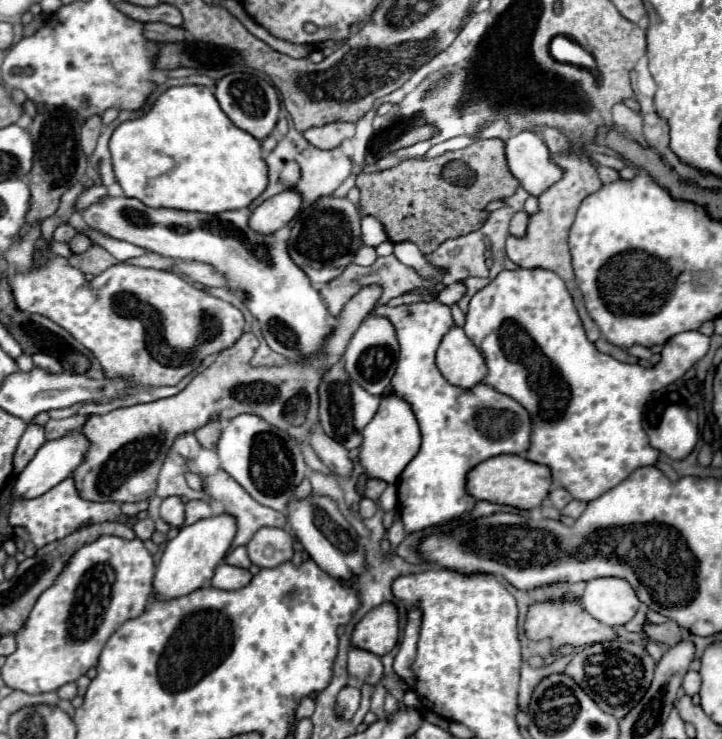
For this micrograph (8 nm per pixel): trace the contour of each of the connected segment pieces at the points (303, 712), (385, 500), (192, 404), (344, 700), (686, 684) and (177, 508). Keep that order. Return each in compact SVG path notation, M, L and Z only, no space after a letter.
M305 697L297 709L297 715L295 715L295 723L299 723L301 719L307 719L309 715L313 715L313 707L315 707L315 701L311 697Z
M389 484L389 487L385 489L385 493L379 497L379 503L381 503L381 507L385 509L385 511L389 511L389 509L393 509L395 505L398 504L398 492L397 492L396 484Z
M373 285L349 299L343 313L337 317L335 331L327 339L325 359L305 359L307 363L303 365L251 367L249 359L259 347L259 341L253 333L243 333L233 347L219 353L209 369L193 377L181 393L153 403L115 409L105 415L91 415L81 427L81 435L85 435L89 449L85 451L83 463L71 475L79 495L87 501L149 501L155 495L159 469L175 437L199 429L215 415L219 419L231 419L241 413L253 413L287 431L297 441L307 439L309 431L317 425L317 385L321 373L345 353L351 335L373 311L379 295L381 287Z
M345 687L341 689L339 697L337 697L337 713L341 715L341 719L353 719L357 707L359 707L359 689L357 687Z
M689 671L683 679L683 689L687 695L695 695L699 693L699 687L701 687L701 677L697 671Z
M167 497L167 499L163 499L163 503L161 503L161 517L163 517L169 525L179 527L179 525L183 523L183 509L185 509L185 505L183 505L181 497Z

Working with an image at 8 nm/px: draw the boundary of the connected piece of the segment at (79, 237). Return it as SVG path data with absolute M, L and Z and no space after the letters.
M77 233L77 235L71 239L69 245L71 245L71 251L73 251L73 253L85 253L85 251L91 247L91 241L89 241L87 235Z

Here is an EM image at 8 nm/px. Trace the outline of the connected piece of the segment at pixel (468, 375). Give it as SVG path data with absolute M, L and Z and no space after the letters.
M453 325L441 339L437 349L437 367L451 385L461 389L481 383L487 373L481 351L471 343L459 325Z

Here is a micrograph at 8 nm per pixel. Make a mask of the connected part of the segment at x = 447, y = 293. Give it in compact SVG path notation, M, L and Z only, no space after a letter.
M453 283L453 285L449 285L449 287L445 287L443 291L437 293L437 301L443 303L443 305L453 305L463 297L463 293L465 293L465 285Z

